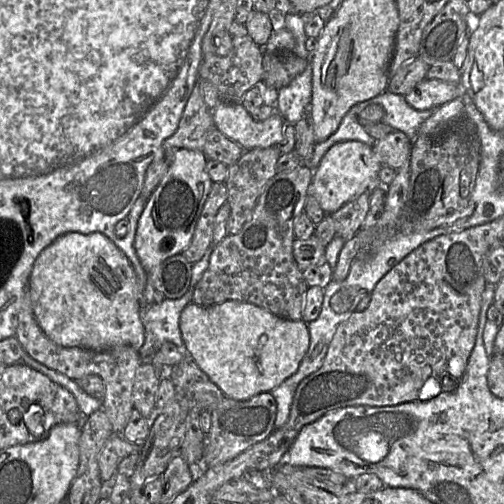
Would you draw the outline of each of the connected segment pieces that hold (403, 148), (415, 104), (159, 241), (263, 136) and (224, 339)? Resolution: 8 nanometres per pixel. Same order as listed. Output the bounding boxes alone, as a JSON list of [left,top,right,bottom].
[[373,131,411,169],[404,79,463,110],[134,149,213,274],[212,102,290,150],[179,300,310,400]]

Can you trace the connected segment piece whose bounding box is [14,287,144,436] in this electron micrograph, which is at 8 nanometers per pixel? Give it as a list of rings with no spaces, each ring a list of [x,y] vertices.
[[[28,287],[17,313],[14,337],[34,360],[72,380],[79,380],[89,375],[99,376],[105,384],[102,409],[108,416],[115,434],[122,436],[134,410],[132,389],[136,371],[144,361],[138,350],[130,346],[119,346],[108,350],[94,351],[80,347],[62,347],[56,344],[45,335],[34,316]]]

